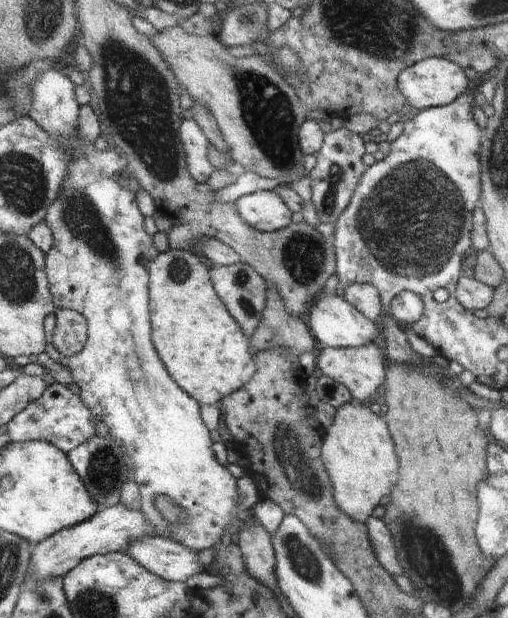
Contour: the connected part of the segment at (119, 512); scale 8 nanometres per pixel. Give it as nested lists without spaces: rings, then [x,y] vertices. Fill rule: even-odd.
[[[118,502],[114,506],[98,508],[92,518],[76,526],[64,528],[42,540],[40,544],[35,544],[36,548],[29,563],[32,566],[30,570],[34,578],[63,578],[74,566],[90,556],[126,552],[134,542],[150,537],[154,537],[154,528],[144,518],[141,508],[132,508]]]

